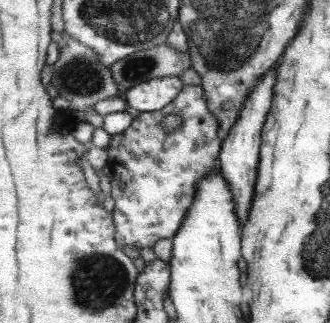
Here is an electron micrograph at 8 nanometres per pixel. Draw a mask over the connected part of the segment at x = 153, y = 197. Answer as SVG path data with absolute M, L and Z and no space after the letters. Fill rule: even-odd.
M188 85L180 91L173 103L160 111L141 113L133 119L128 131L113 136L112 145L108 149L108 166L114 172L110 182L111 196L116 200L114 214L120 248L153 248L158 240L172 239L179 232L195 202L196 184L206 178L206 174L212 174L218 169L219 153L223 147L223 139L218 133L219 120L208 108L202 86ZM171 115L178 116L182 125L178 125L173 132L167 132L162 122Z

